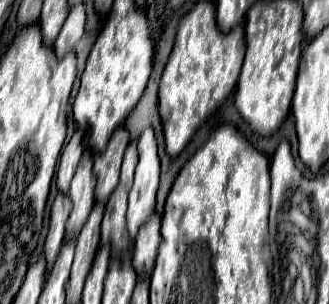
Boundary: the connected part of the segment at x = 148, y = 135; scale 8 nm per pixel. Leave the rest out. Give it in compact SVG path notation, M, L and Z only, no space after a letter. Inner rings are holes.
M145 128L139 138L139 164L135 170L135 182L129 192L127 208L127 232L133 240L139 226L149 218L155 208L155 194L159 184L159 156L153 128Z

